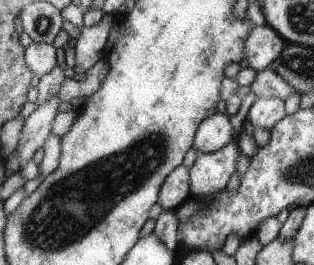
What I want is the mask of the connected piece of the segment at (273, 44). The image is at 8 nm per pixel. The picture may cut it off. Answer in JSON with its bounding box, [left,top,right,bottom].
[244,24,287,71]

